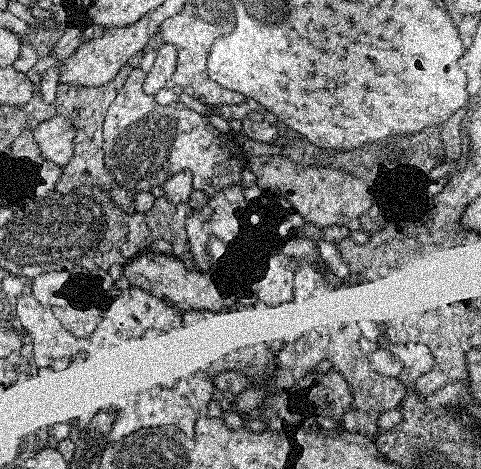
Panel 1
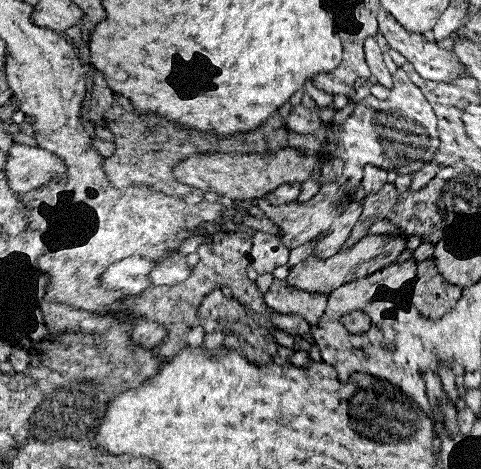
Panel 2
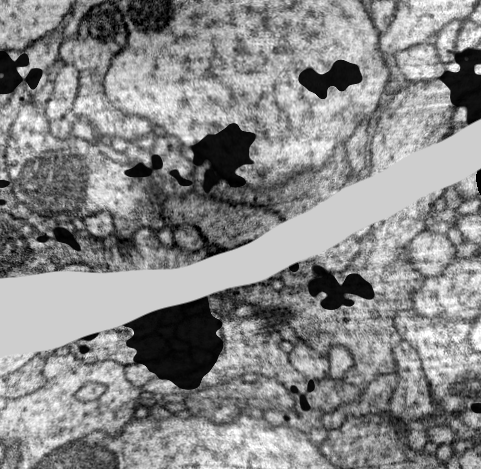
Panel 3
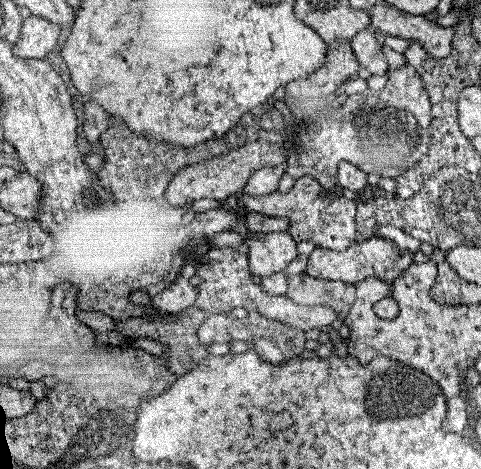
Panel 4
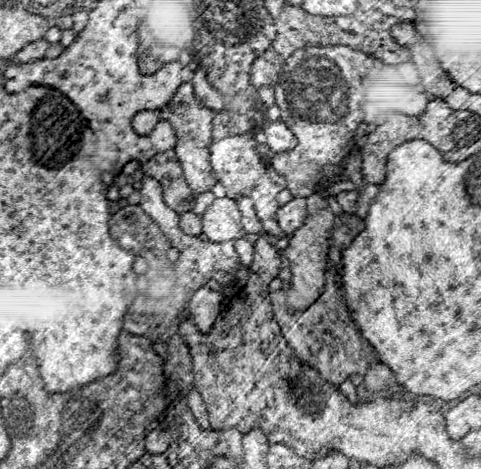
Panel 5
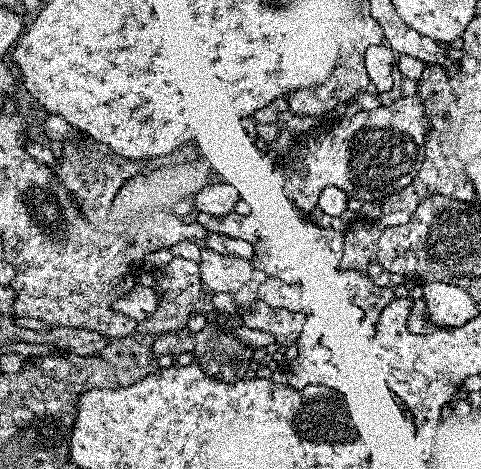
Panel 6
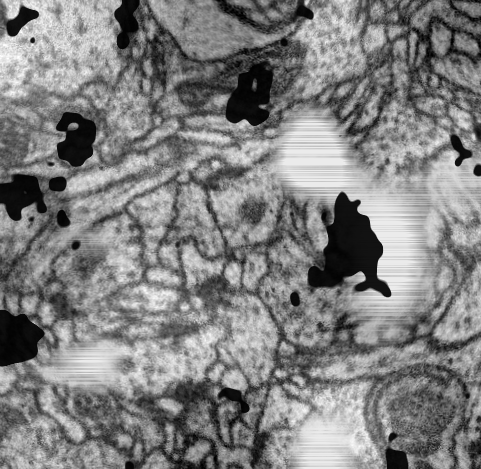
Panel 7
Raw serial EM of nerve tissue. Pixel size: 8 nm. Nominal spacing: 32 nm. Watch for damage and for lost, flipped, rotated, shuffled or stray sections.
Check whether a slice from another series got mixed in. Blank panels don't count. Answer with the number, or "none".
7

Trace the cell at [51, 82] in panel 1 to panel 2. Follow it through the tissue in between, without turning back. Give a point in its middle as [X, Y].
[471, 59]

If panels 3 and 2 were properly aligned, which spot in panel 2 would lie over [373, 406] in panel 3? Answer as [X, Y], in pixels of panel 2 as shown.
[72, 328]

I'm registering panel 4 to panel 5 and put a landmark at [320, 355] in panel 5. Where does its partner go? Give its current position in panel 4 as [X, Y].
[125, 184]

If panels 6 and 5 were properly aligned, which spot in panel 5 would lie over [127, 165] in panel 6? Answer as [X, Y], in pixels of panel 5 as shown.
[335, 295]

